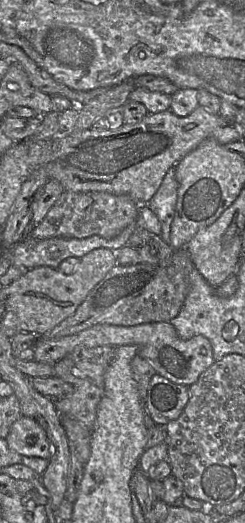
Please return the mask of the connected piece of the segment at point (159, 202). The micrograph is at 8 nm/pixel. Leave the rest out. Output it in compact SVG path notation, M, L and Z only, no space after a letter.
M171 167L166 173L158 191L147 204L161 224L160 237L168 244L177 203L178 187L175 167Z

